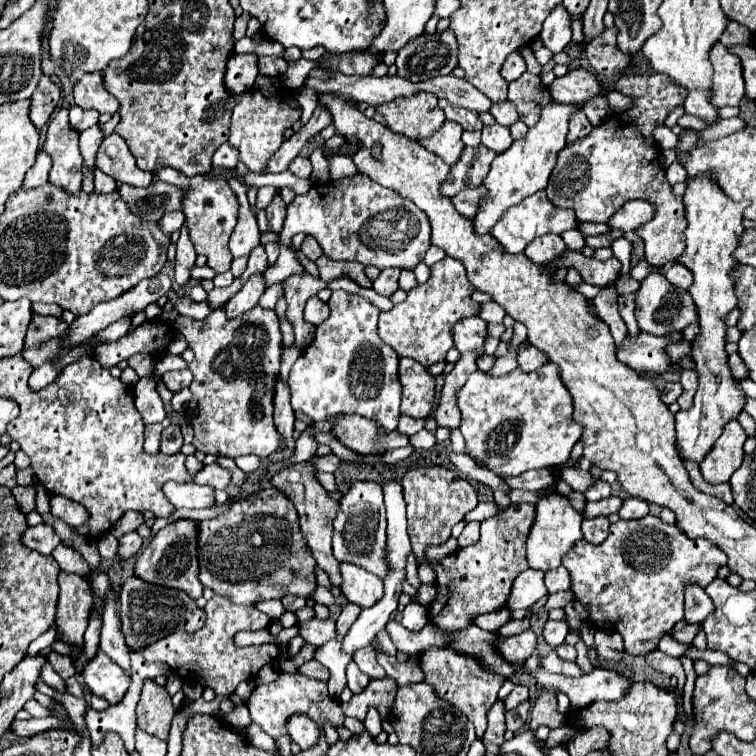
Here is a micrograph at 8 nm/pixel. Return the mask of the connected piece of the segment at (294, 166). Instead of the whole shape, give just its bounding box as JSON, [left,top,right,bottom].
[288,156,312,178]

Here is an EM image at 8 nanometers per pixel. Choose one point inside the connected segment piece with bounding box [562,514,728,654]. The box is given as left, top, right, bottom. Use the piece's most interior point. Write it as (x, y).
(634, 581)

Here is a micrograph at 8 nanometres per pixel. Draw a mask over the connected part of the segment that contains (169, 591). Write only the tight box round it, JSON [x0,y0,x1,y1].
[120,576,206,650]

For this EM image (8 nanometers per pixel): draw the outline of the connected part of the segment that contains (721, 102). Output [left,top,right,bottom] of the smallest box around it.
[710,44,744,106]

